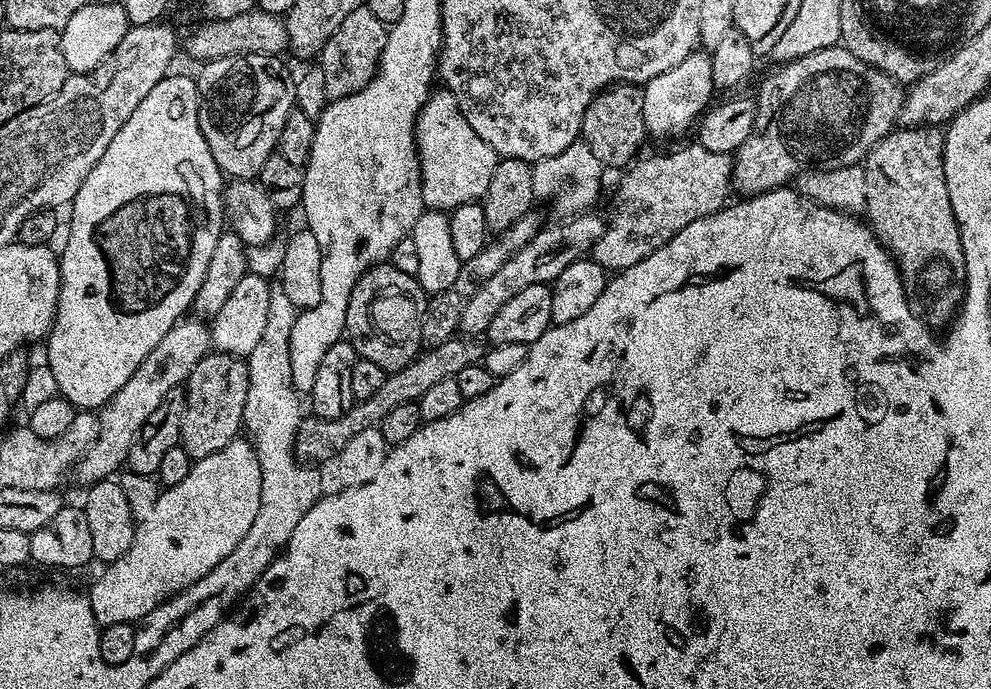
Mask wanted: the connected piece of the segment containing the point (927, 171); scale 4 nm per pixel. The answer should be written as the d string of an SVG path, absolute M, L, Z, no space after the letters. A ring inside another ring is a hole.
M936 126L897 127L870 149L862 161L862 167L866 174L864 212L867 223L876 233L876 239L892 253L912 311L923 317L929 328L943 329L963 304L966 291L964 251L946 190L944 132Z

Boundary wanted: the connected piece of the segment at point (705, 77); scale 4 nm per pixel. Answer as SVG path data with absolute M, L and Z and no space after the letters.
M694 50L689 56L682 58L678 66L666 70L666 74L650 78L643 89L642 114L644 130L649 137L672 136L675 132L686 131L688 127L691 129L697 117L713 103L712 92L717 91L712 77L712 57L707 51Z

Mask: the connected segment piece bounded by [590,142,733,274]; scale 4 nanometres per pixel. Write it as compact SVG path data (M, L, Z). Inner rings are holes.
M698 142L691 143L685 148L664 152L661 156L645 155L637 159L621 175L625 176L616 188L616 201L612 204L612 213L607 213L602 238L598 238L590 253L591 259L598 261L609 273L619 274L623 268L634 266L634 262L642 262L642 258L654 254L658 246L666 246L666 242L670 242L670 238L674 238L678 230L690 226L690 222L698 222L698 218L706 218L711 212L719 212L725 207L729 199L728 192L733 191L733 157L729 154L714 154Z

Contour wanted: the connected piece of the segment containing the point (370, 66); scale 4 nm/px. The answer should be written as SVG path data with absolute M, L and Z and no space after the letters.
M368 7L354 10L343 20L342 26L330 34L326 46L320 51L318 65L326 81L329 101L341 100L350 94L358 94L372 80L375 80L380 55L388 41L389 25L382 23Z

